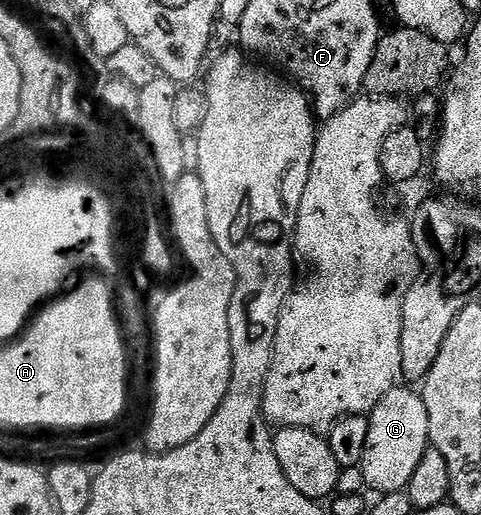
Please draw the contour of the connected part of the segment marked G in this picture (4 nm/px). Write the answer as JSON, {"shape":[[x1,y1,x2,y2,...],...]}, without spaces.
{"shape":[[397,385,396,389,386,392,382,400,367,415,370,424,370,436,366,436,366,452,362,456,359,468,364,477,365,487,376,490,377,495,407,491,410,476,418,469,422,456,430,449,428,433,430,420,426,404,419,393,416,394,407,385]]}

